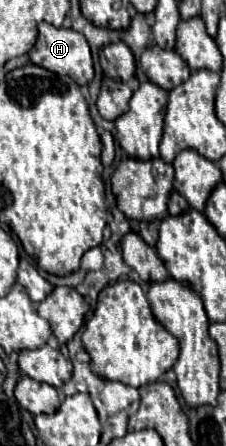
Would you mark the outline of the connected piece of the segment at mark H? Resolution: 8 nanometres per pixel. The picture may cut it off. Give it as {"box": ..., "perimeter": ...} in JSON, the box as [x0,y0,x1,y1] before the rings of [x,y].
{"box":[31,23,93,85],"perimeter":[[[41,23],[39,37],[31,49],[31,61],[57,75],[69,75],[77,85],[87,85],[93,79],[93,61],[87,39],[65,27]]]}

